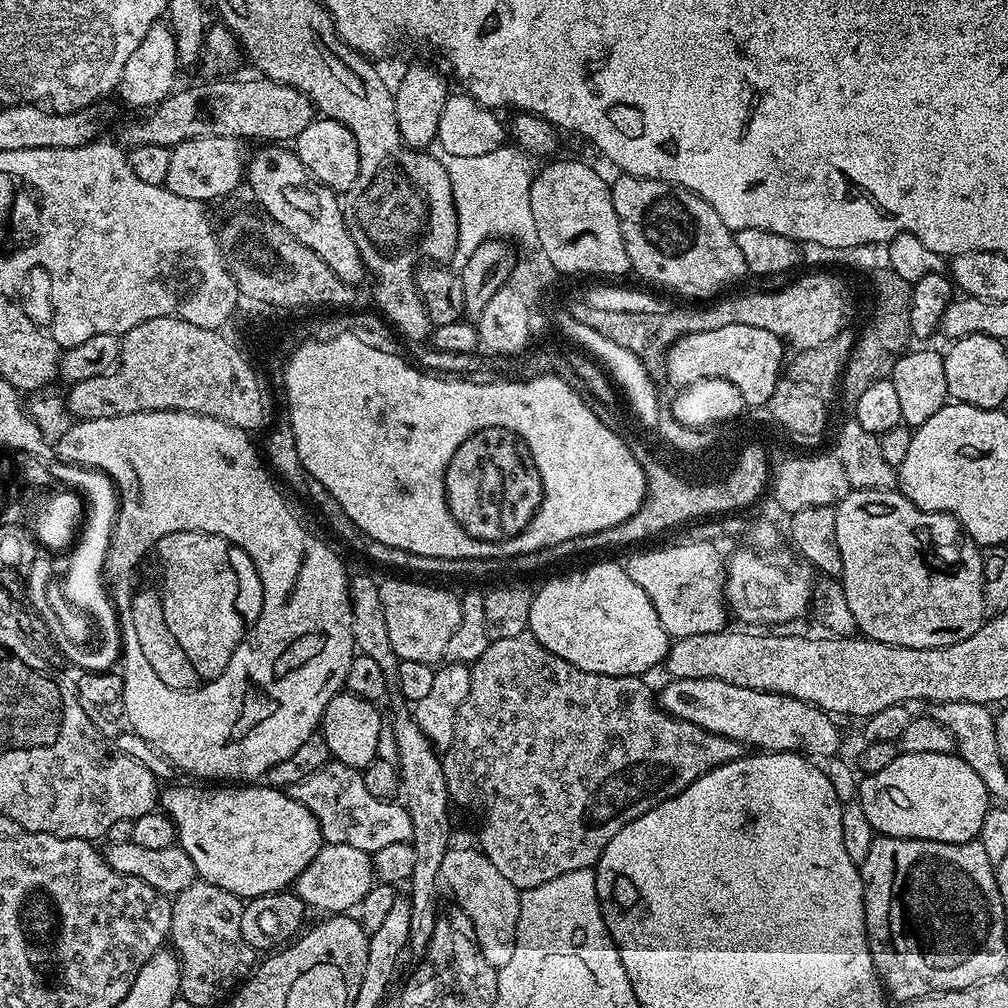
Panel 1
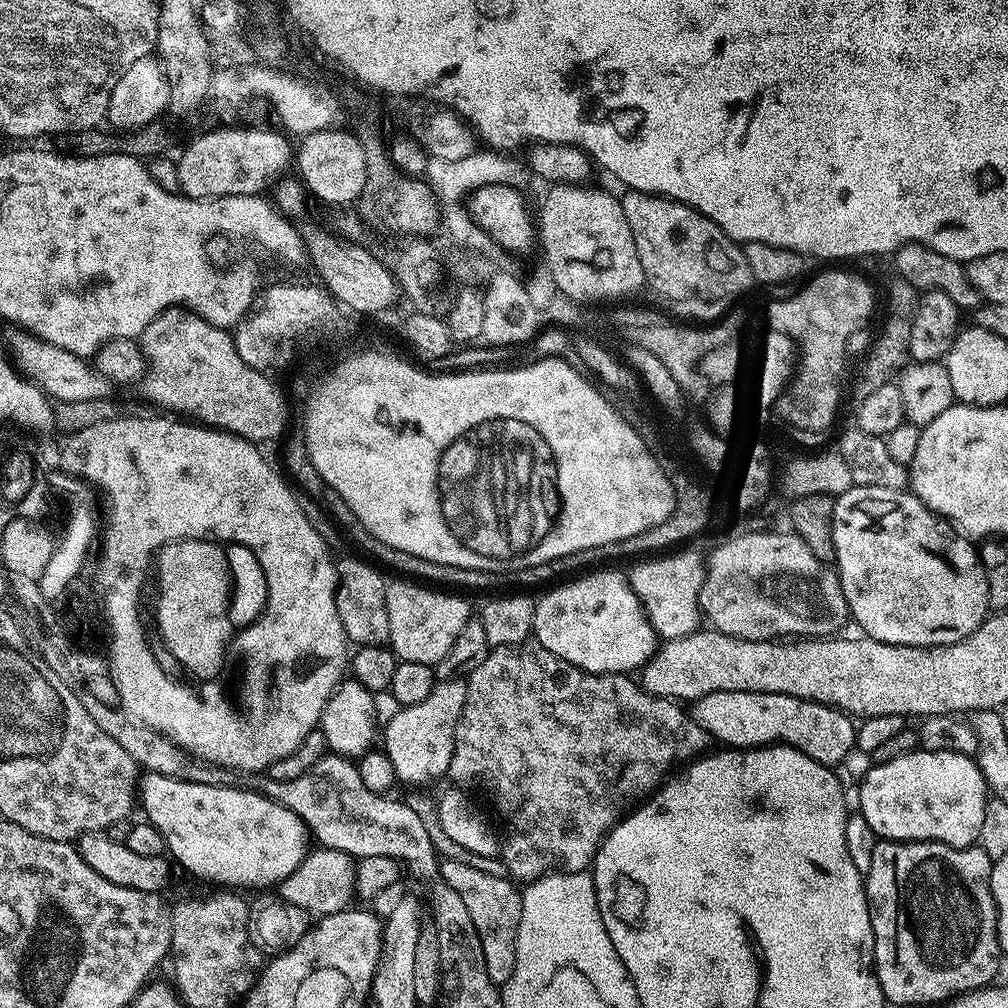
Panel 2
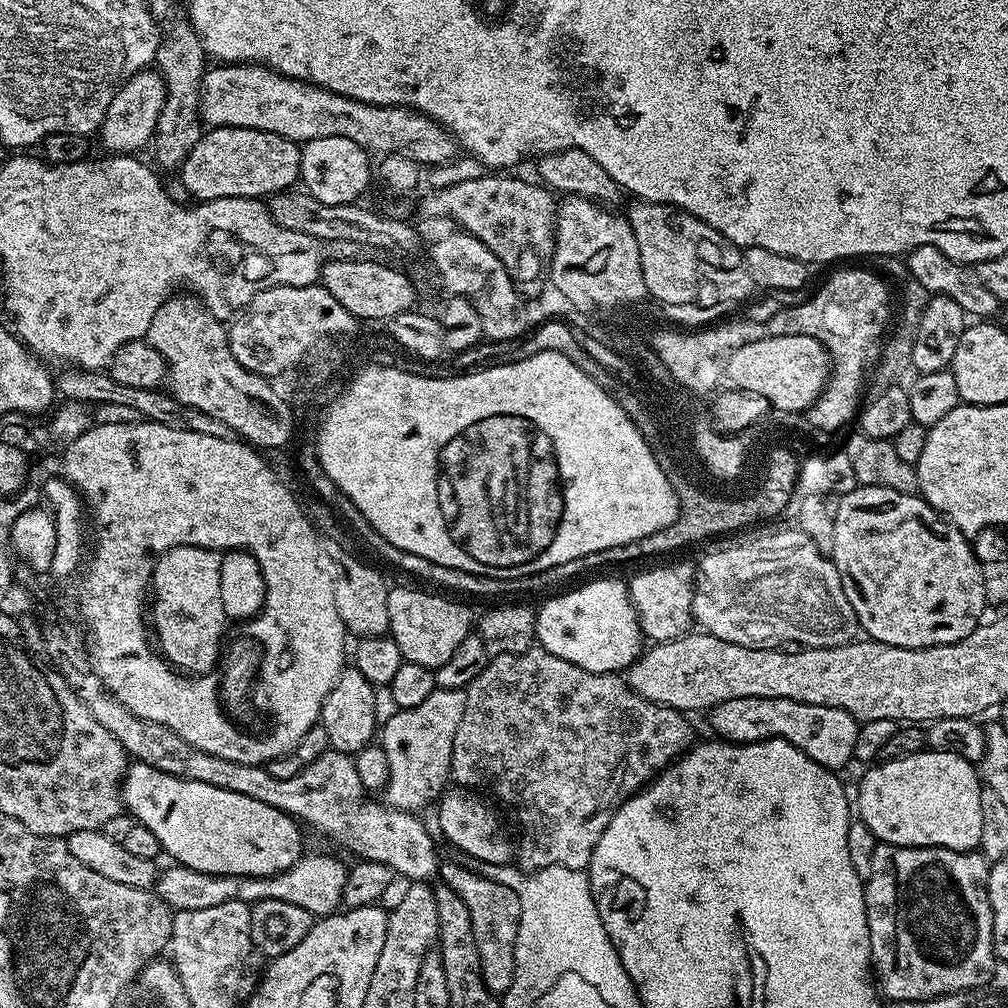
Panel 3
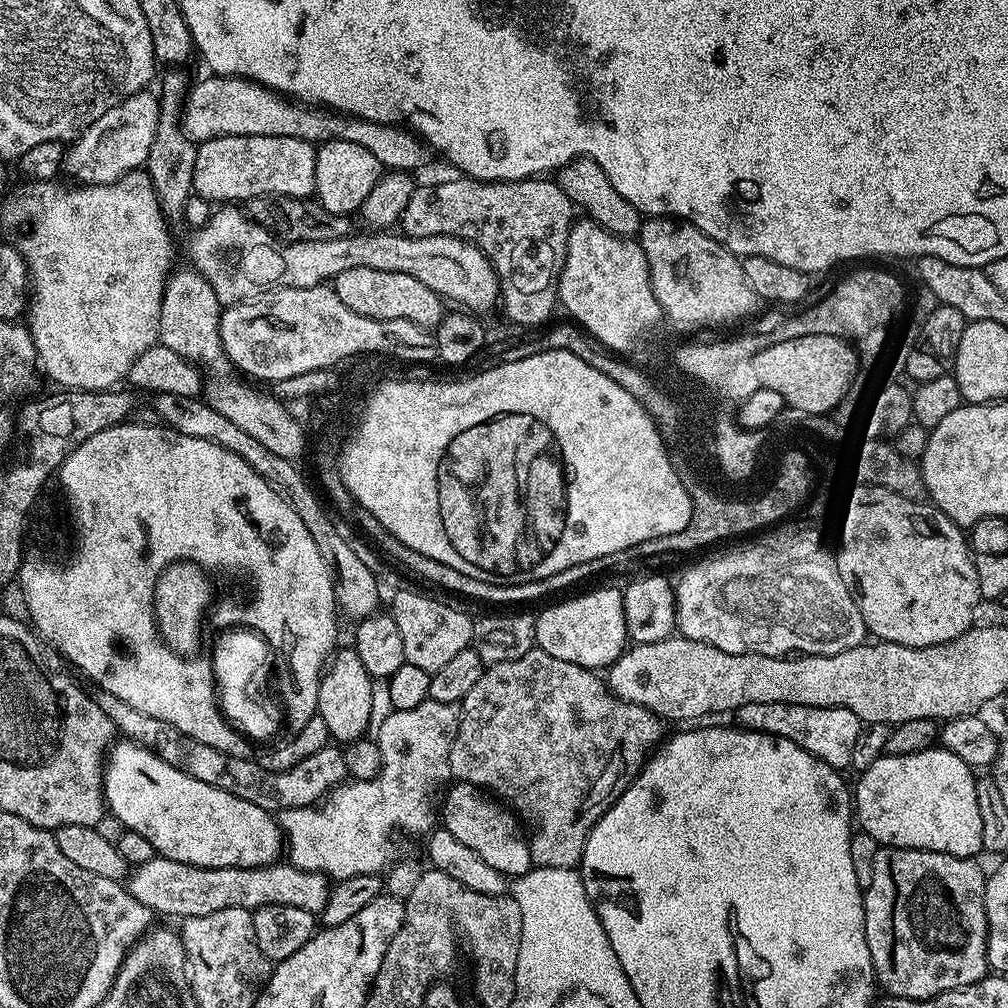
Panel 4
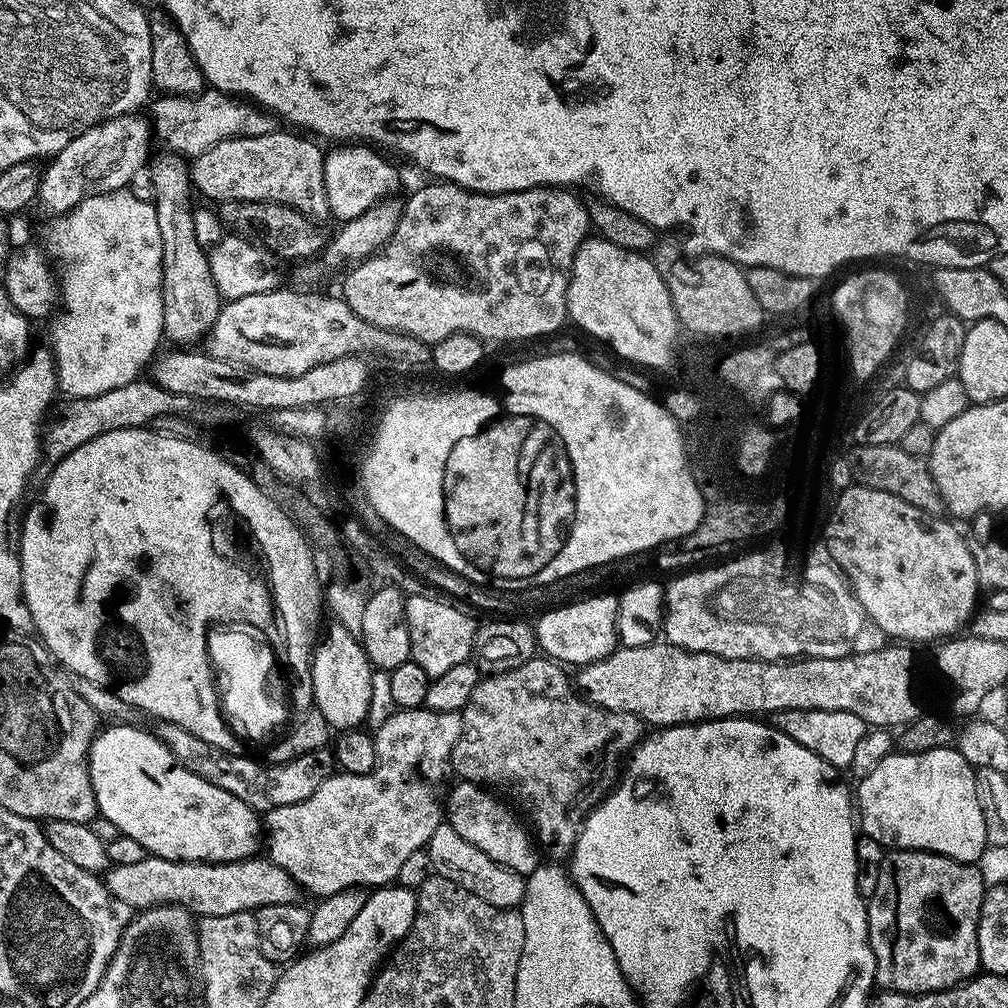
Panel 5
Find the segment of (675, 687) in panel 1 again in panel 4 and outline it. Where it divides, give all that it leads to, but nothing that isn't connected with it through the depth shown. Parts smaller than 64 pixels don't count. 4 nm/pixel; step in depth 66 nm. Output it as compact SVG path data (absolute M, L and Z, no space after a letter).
M750 702L743 704L734 713L735 723L751 732L765 732L786 738L814 758L826 762L837 770L847 769L851 765L854 746L862 731L862 722L858 714L845 708L823 708L822 706L802 706L786 702Z

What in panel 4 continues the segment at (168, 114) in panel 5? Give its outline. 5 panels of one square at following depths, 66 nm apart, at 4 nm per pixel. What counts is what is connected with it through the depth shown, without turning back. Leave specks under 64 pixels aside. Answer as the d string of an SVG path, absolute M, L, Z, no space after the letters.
M208 74L205 77L205 80L200 80L197 84L195 81L189 87L188 98L184 101L182 113L184 132L190 139L197 142L213 140L219 136L273 136L274 138L302 138L313 142L345 140L346 142L358 142L358 146L370 150L370 154L378 158L381 169L407 173L411 173L412 168L422 167L427 162L428 156L430 157L429 149L424 141L407 127L375 124L369 120L358 120L347 114L337 114L320 106L305 106L299 102L293 102L287 96L281 96L279 92L271 92L269 88L263 88L253 80L243 80L237 76Z

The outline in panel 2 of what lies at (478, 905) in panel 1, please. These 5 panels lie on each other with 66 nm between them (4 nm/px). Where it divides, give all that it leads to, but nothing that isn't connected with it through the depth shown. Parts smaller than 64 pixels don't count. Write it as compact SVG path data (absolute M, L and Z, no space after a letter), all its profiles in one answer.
M456 860L449 864L441 863L438 876L446 883L452 880L449 886L462 894L462 902L466 902L466 910L470 910L470 918L474 918L474 926L478 930L486 970L497 986L504 985L510 974L514 974L516 939L522 918L521 889L507 875L495 876L492 872L483 872L472 864L459 864Z

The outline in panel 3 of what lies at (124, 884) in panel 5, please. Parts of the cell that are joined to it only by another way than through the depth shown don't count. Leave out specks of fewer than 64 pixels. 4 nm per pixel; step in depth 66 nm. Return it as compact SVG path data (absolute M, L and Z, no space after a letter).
M324 854L305 855L292 868L270 876L212 876L177 864L171 867L161 871L154 890L157 896L176 912L182 909L205 909L226 901L238 900L253 904L276 898L301 907L313 917L323 918L335 913L341 907L348 877L346 864L343 865L338 859Z

